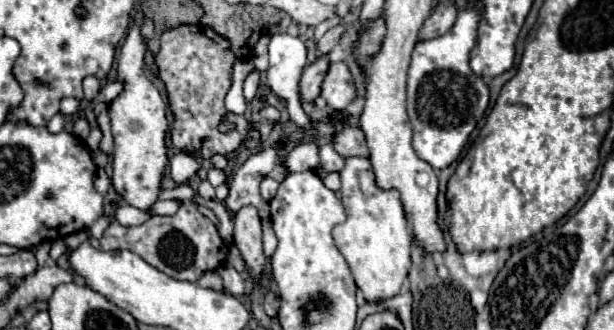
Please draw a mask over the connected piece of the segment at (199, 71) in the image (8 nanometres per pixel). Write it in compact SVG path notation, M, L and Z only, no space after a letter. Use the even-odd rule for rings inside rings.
M179 26L173 30L163 32L161 48L155 56L159 78L165 82L169 104L173 110L173 128L171 140L173 146L189 152L199 154L203 158L211 158L211 154L231 154L235 152L247 136L259 138L259 132L249 128L249 122L239 116L233 122L233 130L221 132L219 126L227 114L225 110L225 94L231 86L231 70L235 64L235 54L231 52L229 40L219 36L207 26Z

